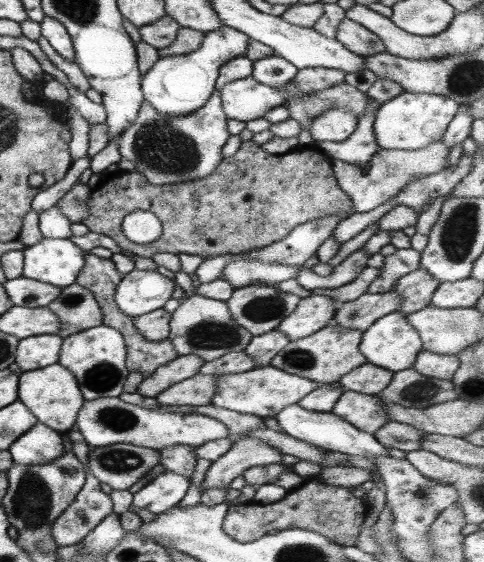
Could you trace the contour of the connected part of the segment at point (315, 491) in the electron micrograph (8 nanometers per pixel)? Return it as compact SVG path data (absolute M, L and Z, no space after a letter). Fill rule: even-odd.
M312 478L306 479L300 486L288 491L280 501L271 504L251 502L230 505L223 519L223 530L241 544L250 544L272 529L308 529L327 536L330 541L341 546L355 546L367 515L367 504L356 498L348 488L326 485Z

